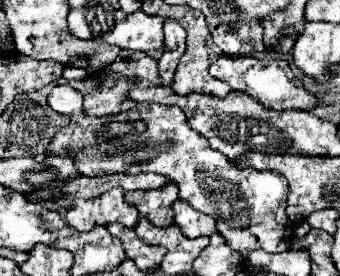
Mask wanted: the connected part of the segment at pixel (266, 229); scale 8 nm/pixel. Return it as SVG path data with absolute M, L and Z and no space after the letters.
M70 85L64 87L54 87L52 93L48 95L50 107L58 113L66 113L70 117L70 125L64 127L64 131L56 133L52 143L48 145L46 155L66 155L72 153L72 159L76 161L76 167L82 175L88 177L100 177L112 171L124 171L124 173L160 173L168 179L172 179L178 189L180 189L180 199L186 201L188 205L200 209L202 213L210 215L216 219L216 227L220 235L226 239L226 245L234 251L238 251L244 259L252 253L252 249L264 249L268 253L282 253L290 247L292 237L294 237L294 225L286 215L286 195L288 195L288 181L282 175L276 175L274 171L256 171L250 167L236 167L236 163L228 161L220 151L212 149L210 143L192 131L186 123L186 115L180 107L176 105L160 105L160 103L138 103L136 109L122 111L114 117L114 121L136 121L142 119L146 121L148 129L142 135L132 137L132 145L118 145L114 151L106 151L106 145L100 145L102 139L96 139L96 129L104 121L112 119L100 119L100 117L90 117L84 111L84 97L80 91L72 89Z

